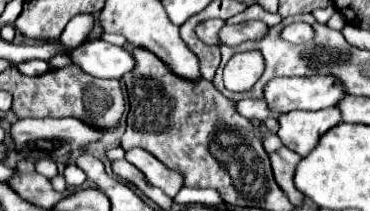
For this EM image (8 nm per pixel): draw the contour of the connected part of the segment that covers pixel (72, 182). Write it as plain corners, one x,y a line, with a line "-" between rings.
68,163
68,165
66,165
66,169
64,169
64,177
66,177
68,187
74,187
74,189
82,187
84,181
86,181
84,171
78,169
78,165
74,165
74,163

